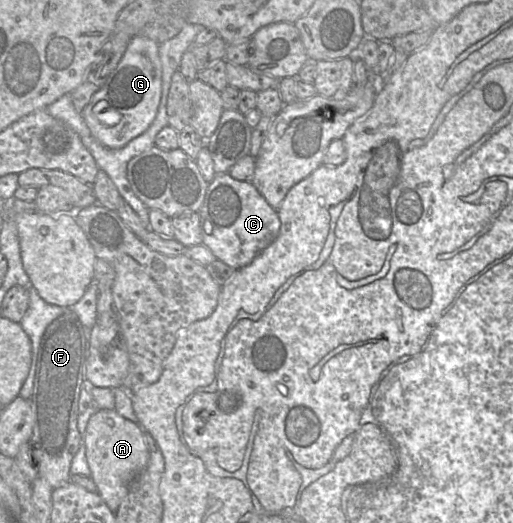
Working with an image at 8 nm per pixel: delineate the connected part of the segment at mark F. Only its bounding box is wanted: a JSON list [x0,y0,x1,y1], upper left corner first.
[30,308,93,488]

